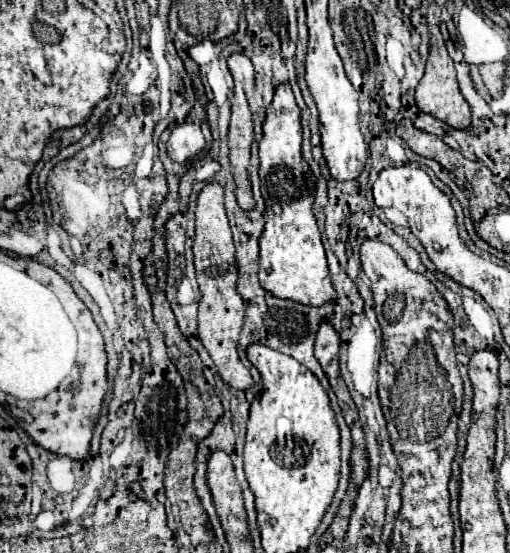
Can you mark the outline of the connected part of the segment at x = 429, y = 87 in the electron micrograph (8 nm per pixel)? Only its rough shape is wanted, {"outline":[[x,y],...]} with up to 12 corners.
{"outline":[[439,34],[415,100],[451,128],[471,124],[453,60]]}

